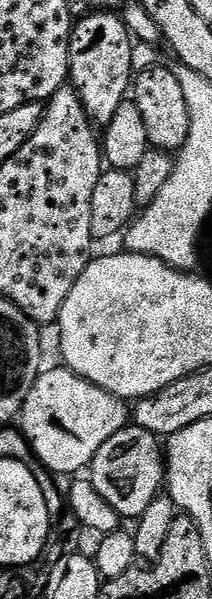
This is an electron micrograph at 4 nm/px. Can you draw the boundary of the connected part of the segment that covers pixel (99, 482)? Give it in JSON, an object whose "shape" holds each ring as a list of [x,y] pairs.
{"shape":[[[134,425],[115,433],[115,437],[111,437],[111,441],[107,441],[103,445],[103,449],[99,449],[99,453],[95,453],[91,464],[92,471],[93,488],[101,494],[103,501],[107,501],[107,505],[111,505],[111,509],[115,509],[130,521],[140,519],[143,509],[147,509],[147,505],[151,505],[151,501],[155,501],[155,497],[162,494],[163,484],[167,479],[167,463],[163,458],[163,447],[158,437],[148,432],[147,429]]]}

